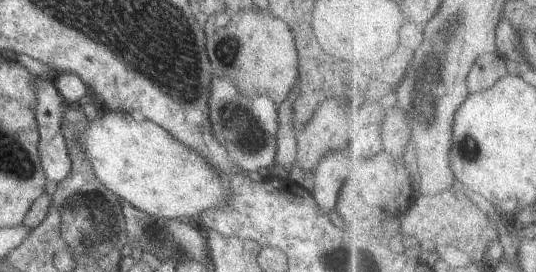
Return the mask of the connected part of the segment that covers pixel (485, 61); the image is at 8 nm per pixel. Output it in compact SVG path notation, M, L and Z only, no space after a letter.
M488 53L478 59L469 76L470 92L482 93L490 90L502 77L510 76L506 57L498 53Z

